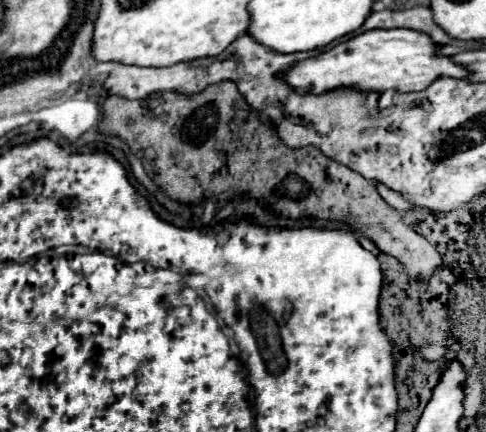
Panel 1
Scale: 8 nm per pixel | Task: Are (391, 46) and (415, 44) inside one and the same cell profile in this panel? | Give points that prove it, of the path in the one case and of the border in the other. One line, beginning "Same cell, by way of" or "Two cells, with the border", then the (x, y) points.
Same cell, by way of (403, 50)

